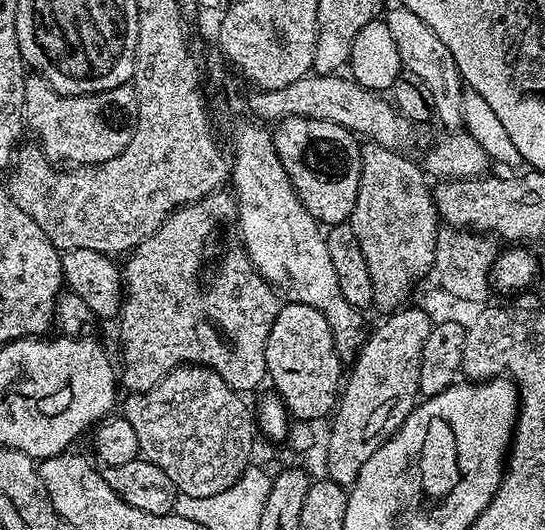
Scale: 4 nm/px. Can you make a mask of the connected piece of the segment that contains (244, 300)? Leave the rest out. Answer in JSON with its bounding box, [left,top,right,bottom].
[119,192,283,394]

